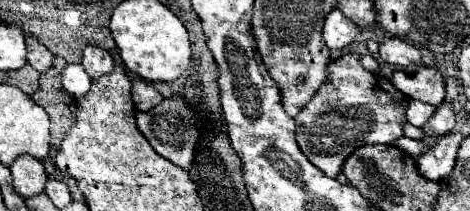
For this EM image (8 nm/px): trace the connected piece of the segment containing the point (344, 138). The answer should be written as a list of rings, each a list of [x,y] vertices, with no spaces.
[[[343,54],[329,66],[329,80],[327,84],[317,90],[317,94],[309,100],[309,104],[297,114],[297,144],[301,152],[327,176],[335,178],[341,172],[341,164],[351,154],[351,140],[361,140],[365,144],[393,144],[395,140],[403,138],[403,126],[405,126],[405,104],[409,104],[409,98],[393,86],[391,80],[383,78],[381,74],[367,72],[361,66],[359,54]]]

